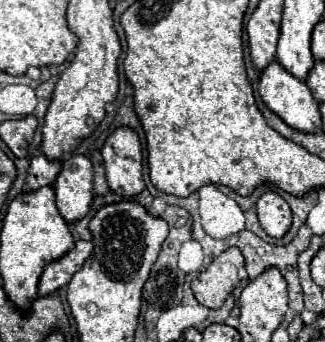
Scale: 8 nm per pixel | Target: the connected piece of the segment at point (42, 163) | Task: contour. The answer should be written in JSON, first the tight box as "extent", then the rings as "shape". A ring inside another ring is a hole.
{"extent":[27,154,61,190],"shape":[[[45,154],[33,156],[31,158],[31,166],[29,166],[29,176],[27,176],[27,186],[29,190],[37,190],[45,184],[53,184],[57,174],[61,170],[61,162],[59,160],[49,160]]]}

